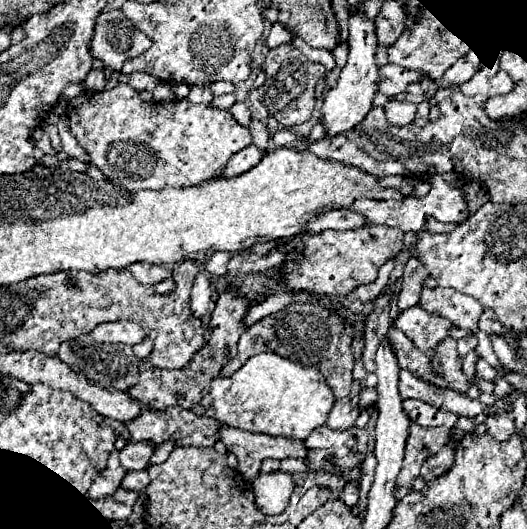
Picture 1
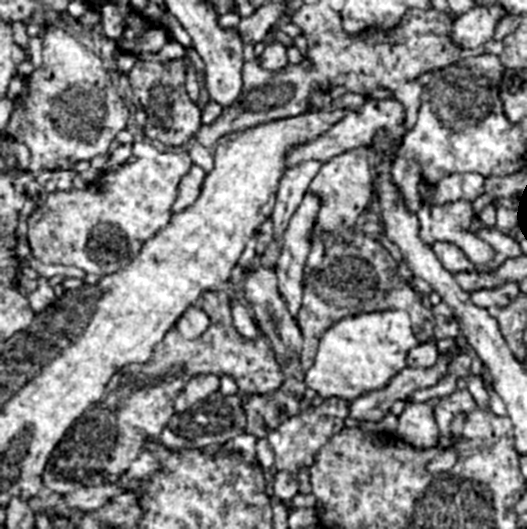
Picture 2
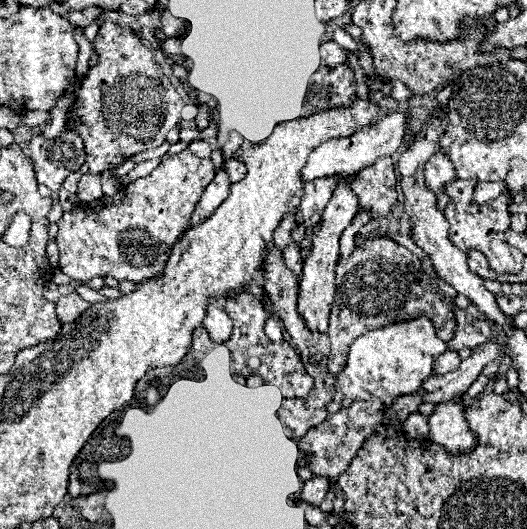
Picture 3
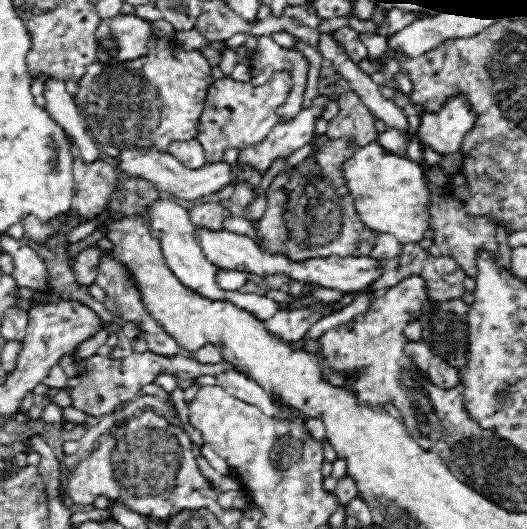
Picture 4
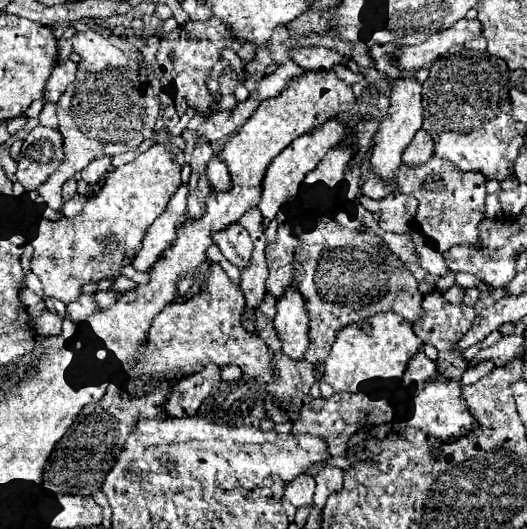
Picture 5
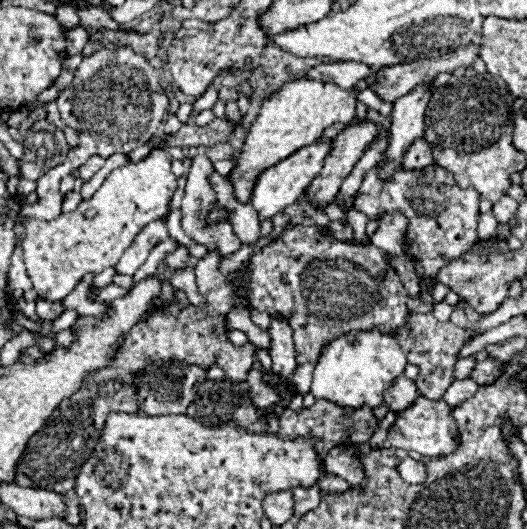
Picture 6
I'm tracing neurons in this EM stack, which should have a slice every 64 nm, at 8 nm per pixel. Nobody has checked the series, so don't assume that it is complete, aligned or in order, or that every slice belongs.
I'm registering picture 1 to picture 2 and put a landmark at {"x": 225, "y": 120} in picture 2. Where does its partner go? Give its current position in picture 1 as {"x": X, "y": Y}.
{"x": 326, "y": 138}

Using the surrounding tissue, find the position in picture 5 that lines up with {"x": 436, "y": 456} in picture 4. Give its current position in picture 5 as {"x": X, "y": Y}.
{"x": 104, "y": 394}

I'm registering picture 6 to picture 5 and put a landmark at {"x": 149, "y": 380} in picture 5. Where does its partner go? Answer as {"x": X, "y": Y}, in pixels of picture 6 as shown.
{"x": 133, "y": 379}

